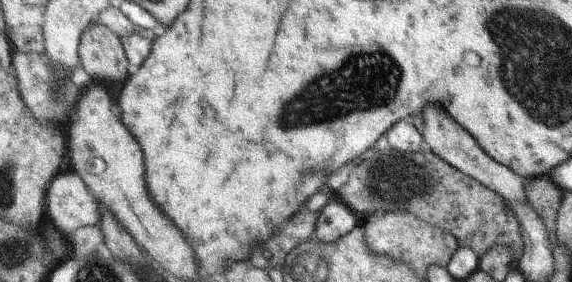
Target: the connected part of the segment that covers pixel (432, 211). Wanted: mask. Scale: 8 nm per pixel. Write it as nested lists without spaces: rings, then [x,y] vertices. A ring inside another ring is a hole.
[[[394,149],[378,151],[369,159],[364,159],[354,171],[351,172],[346,183],[336,190],[337,199],[342,201],[350,211],[358,213],[363,219],[369,214],[380,211],[406,211],[416,215],[422,221],[428,221],[440,229],[450,231],[458,241],[458,246],[468,247],[482,260],[487,252],[496,245],[497,239],[500,245],[512,245],[516,249],[516,259],[520,260],[524,251],[522,227],[519,226],[519,219],[516,218],[515,211],[511,209],[510,203],[498,195],[496,191],[484,187],[475,178],[462,173],[454,166],[443,161],[438,154],[430,151],[404,153]]]

